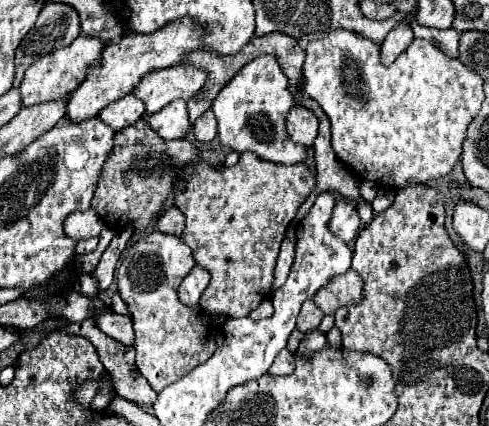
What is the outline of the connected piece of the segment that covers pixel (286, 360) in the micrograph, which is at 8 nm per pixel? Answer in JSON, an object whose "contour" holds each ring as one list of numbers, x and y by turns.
{"contour":[[285,348,285,350,281,350,281,352,277,354,273,366,269,368,269,374,273,374,273,376,287,376,287,374,293,372,293,368,295,368,295,358,293,358,293,354]]}

